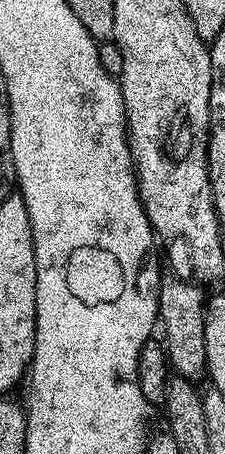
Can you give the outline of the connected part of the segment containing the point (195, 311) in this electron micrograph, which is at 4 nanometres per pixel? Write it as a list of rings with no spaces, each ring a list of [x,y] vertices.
[[[164,269],[158,277],[157,287],[157,310],[158,321],[161,323],[161,329],[165,334],[163,337],[163,345],[166,349],[166,354],[169,357],[172,369],[176,371],[182,378],[190,380],[198,380],[197,378],[204,379],[207,371],[206,364],[206,340],[204,337],[205,327],[205,312],[207,304],[207,294],[203,292],[204,287],[191,280],[186,280],[178,277],[171,269]]]

